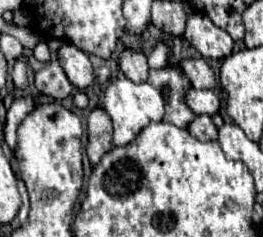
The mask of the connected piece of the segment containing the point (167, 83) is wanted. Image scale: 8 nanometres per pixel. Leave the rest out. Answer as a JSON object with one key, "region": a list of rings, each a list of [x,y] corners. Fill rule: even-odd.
{"region":[[[167,65],[159,71],[149,71],[149,85],[159,89],[165,95],[165,123],[177,125],[181,129],[187,129],[187,125],[195,119],[195,113],[185,103],[185,93],[191,87],[187,75],[181,71],[179,65]]]}

